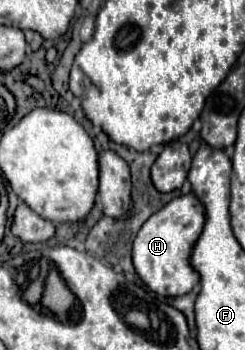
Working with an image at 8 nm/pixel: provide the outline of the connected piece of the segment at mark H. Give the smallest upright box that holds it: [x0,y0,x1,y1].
[133,194,205,298]

